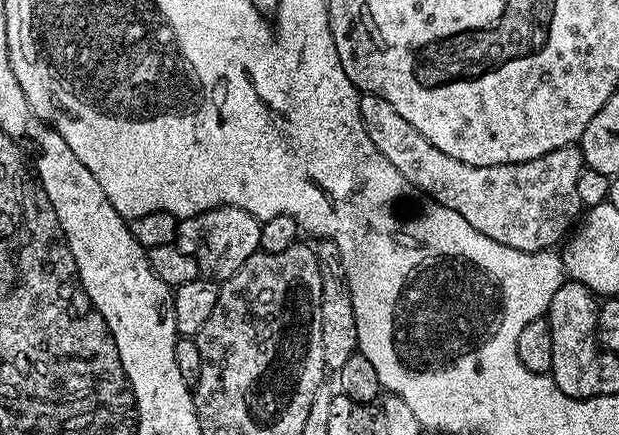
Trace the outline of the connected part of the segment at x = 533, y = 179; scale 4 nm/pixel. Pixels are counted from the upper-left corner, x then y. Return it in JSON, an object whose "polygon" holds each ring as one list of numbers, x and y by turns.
{"polygon":[[363,94,359,100,359,111,369,140,373,140,377,152,381,152,381,156,389,160,389,164,397,168,401,176,405,176,407,183,414,186,416,191,426,195,432,203,440,202,445,208,453,208,453,212,465,216,465,220,469,220,469,224,473,224,477,232,489,236,489,240,497,240,497,244,505,244,521,252,549,250,558,247,576,225,581,214,577,180,585,169,583,152,578,145,557,148,537,160,528,162,474,166,465,164,461,160,453,160,453,156,445,156,441,148,433,148,433,144,429,144,429,140,425,140,425,136,421,136,421,132,417,132,417,128,413,128,409,120,404,120,397,113,397,108,393,108,393,104,389,104,389,100,381,96]]}

